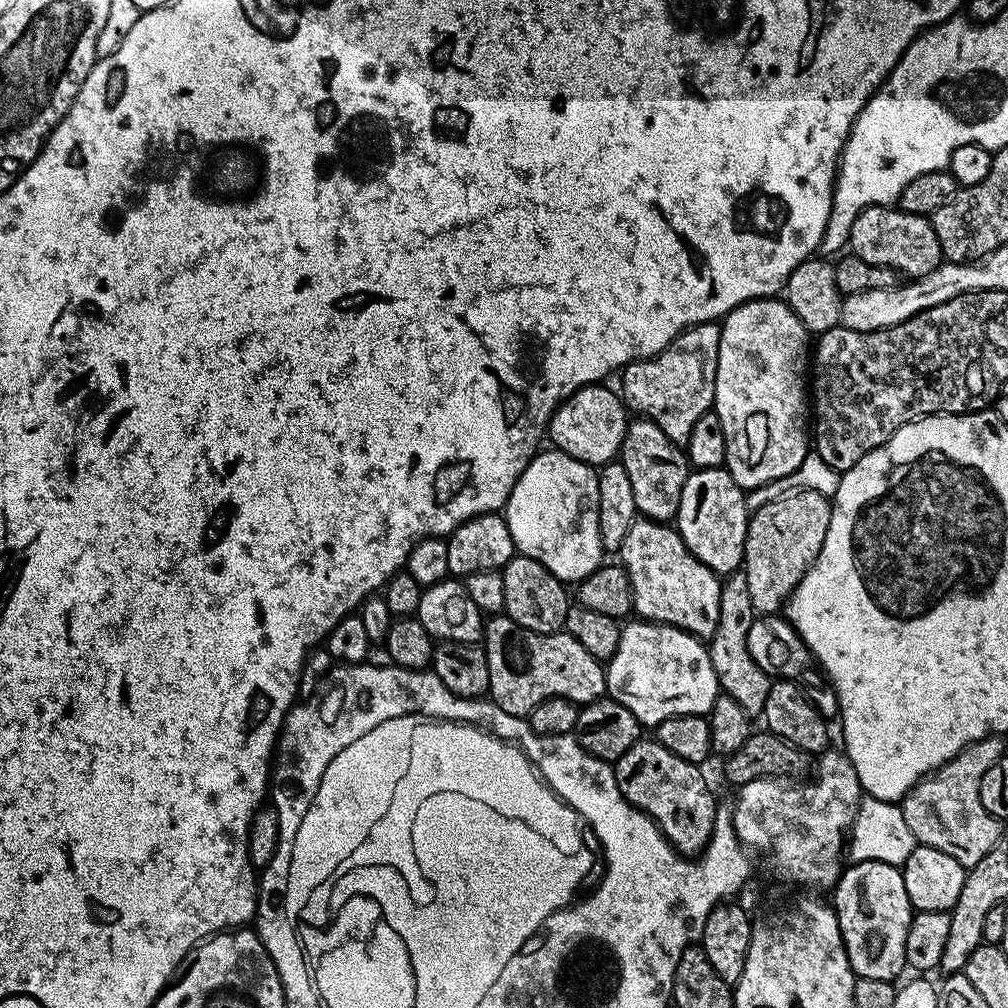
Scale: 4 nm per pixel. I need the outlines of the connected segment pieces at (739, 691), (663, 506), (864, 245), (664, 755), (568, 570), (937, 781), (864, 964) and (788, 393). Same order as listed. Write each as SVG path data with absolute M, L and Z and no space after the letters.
M742 570L729 572L723 577L720 585L720 601L718 602L718 626L707 641L710 662L714 666L714 674L720 683L723 695L734 698L746 714L756 718L763 713L766 706L766 694L770 694L773 677L766 675L762 666L750 658L747 638L750 626L756 621L758 613L754 610L754 602L750 602L750 590L746 586L746 574Z
M636 418L629 423L625 432L618 462L630 477L637 513L648 520L675 521L678 502L682 502L682 486L686 486L690 471L685 449L677 441L671 440L654 421Z
M875 204L863 208L858 218L854 218L854 226L850 226L848 244L851 255L871 264L893 268L904 278L930 274L930 270L934 270L942 262L938 234L934 234L931 219L927 216L902 212L896 206Z
M641 738L634 746L630 746L630 750L626 750L626 754L622 754L620 760L615 761L614 767L616 785L618 790L622 790L622 798L647 816L679 855L692 858L707 848L714 830L718 801L712 797L707 778L700 773L703 772L701 765L686 762L686 758L678 758L678 754L670 754L670 750L666 750L666 746L662 746L655 738Z
M537 451L516 479L502 515L510 526L519 555L542 562L554 578L579 582L594 574L606 560L598 530L598 472L570 454L544 451Z
M999 735L987 736L968 745L950 762L936 769L930 776L925 776L905 794L902 807L906 826L914 834L917 845L942 850L950 854L964 869L975 866L994 850L1002 831L1002 821L992 816L986 806L982 806L980 779L1000 756L1005 755L1006 748Z
M857 860L849 863L841 871L840 878L834 889L834 907L838 926L842 930L842 938L846 946L846 954L850 958L850 966L857 977L882 978L895 981L900 971L905 971L906 965L906 930L910 930L910 922L914 909L906 894L904 873L897 865L887 864L881 860Z
M783 299L751 300L723 317L718 342L714 411L726 442L724 464L742 489L751 490L786 478L802 466L810 451L810 396L800 375L810 368L810 333Z

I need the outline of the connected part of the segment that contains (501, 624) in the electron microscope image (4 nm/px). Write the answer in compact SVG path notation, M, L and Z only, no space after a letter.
M496 614L484 625L482 647L490 666L491 703L506 714L524 718L546 698L566 698L578 706L592 704L605 695L605 665L589 654L569 632L538 634L518 626L511 618Z

